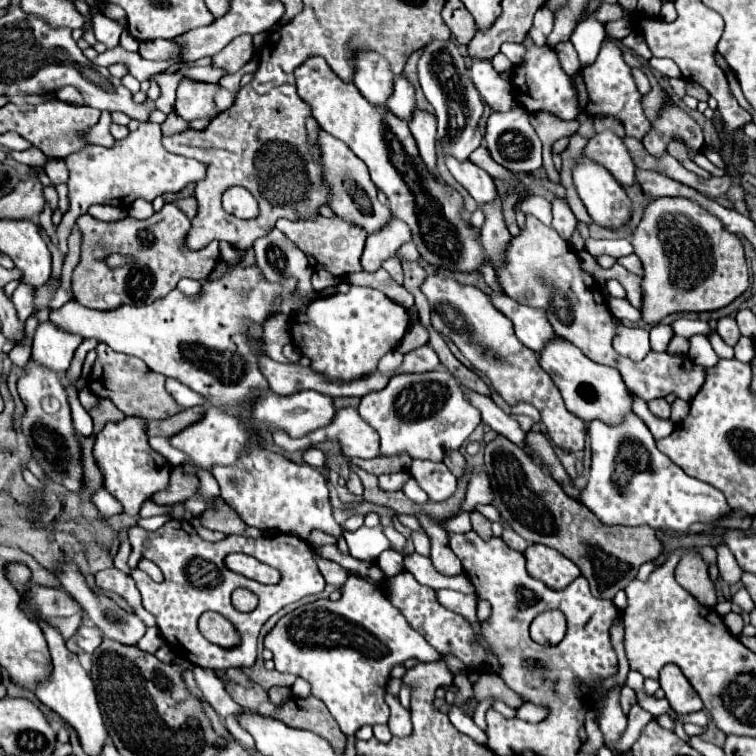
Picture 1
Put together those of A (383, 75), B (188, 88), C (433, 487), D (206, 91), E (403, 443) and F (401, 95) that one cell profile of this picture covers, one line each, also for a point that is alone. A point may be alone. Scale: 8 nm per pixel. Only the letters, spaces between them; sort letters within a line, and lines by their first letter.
A
B D
C
E
F

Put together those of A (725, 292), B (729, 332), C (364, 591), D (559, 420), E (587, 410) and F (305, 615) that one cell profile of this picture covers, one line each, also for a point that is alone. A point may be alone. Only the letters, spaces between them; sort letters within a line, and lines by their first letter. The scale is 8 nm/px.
A
B
C F
D
E

